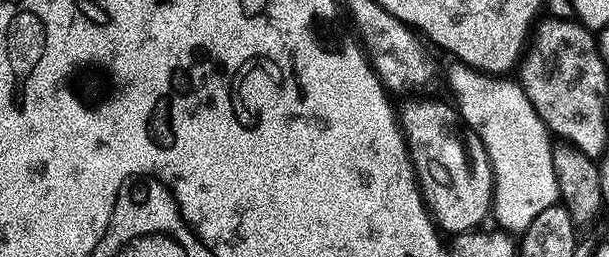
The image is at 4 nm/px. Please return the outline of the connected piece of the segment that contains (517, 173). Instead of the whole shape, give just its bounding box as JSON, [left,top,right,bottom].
[450,63,560,235]

